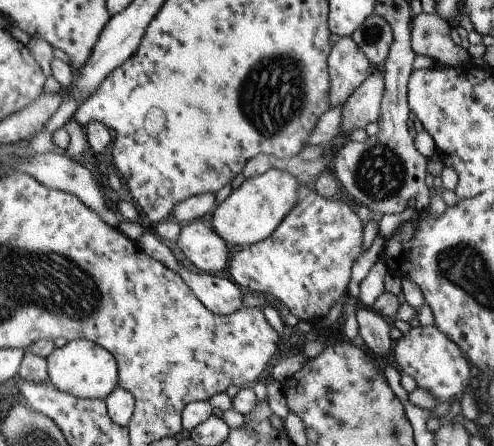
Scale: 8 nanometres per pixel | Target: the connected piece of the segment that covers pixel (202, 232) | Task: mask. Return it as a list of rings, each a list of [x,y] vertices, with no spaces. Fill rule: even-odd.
[[[196,219],[182,226],[174,244],[204,272],[215,273],[227,266],[226,241],[204,220]]]

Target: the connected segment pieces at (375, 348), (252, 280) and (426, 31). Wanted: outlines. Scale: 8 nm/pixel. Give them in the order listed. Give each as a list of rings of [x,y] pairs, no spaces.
[[[371,307],[358,309],[356,320],[359,324],[359,334],[364,339],[366,346],[375,354],[385,358],[392,348],[391,320],[374,312]]]
[[[306,190],[298,204],[282,220],[272,236],[234,254],[229,261],[228,270],[232,280],[243,290],[263,295],[272,294],[280,303],[296,316],[301,323],[313,325],[330,314],[338,300],[348,295],[347,288],[352,274],[352,264],[362,254],[363,226],[358,215],[339,197],[326,200],[315,190]]]
[[[436,13],[414,15],[410,32],[415,54],[428,56],[443,66],[457,67],[471,62],[467,50],[452,41],[451,29],[448,22]]]

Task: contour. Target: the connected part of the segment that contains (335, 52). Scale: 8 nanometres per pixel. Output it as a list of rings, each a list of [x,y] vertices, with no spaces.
[[[341,37],[332,46],[327,64],[330,76],[330,107],[343,106],[374,69],[352,37]]]

